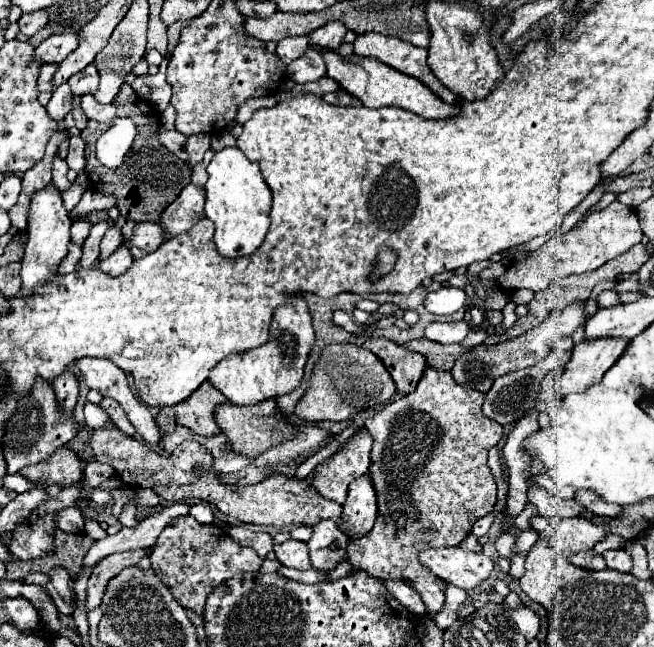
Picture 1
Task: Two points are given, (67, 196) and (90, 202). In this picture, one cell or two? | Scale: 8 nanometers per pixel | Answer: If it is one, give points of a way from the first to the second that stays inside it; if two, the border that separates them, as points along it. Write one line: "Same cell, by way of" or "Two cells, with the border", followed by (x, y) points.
Two cells, with the border (69, 212), (81, 201), (85, 189)

